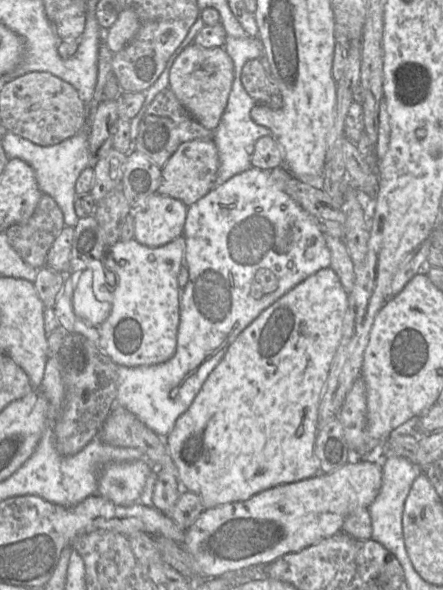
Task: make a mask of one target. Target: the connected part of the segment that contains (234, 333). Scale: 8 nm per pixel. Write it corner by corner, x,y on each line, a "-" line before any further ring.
253,166
231,177
225,183
214,186
204,197
188,207
183,237
186,242
184,260
188,268
189,278
180,293
180,321
175,354
168,361
152,366
126,367
118,365
118,392
116,404
133,413
161,438
166,438
172,432
177,419
191,406
210,373
221,362
228,348
241,332
264,310
296,285
320,269
331,266
331,252
326,243
326,235
320,230
314,218
277,185
276,181
271,177
271,170
262,170

